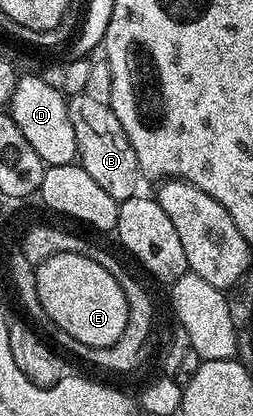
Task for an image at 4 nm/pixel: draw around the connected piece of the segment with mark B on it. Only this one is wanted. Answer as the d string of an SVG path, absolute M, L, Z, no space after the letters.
M75 93L68 98L71 123L75 127L75 143L77 144L77 161L111 195L117 202L126 201L138 196L137 180L142 180L143 174L135 147L131 147L131 139L127 139L127 131L123 131L123 123L115 115L111 106L98 103L91 95Z

